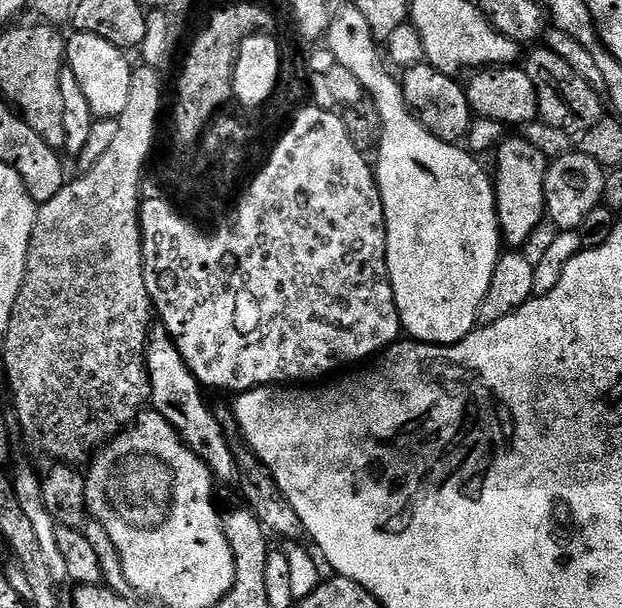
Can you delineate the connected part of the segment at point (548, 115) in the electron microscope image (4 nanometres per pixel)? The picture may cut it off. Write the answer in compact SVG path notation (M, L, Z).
M547 47L536 48L531 50L533 53L528 57L526 68L530 83L534 83L534 91L538 91L539 120L545 121L552 129L561 129L562 132L573 135L594 127L594 123L606 116L606 105L601 94L594 92L590 83L586 83L586 79L582 79L582 75L578 75L578 71L574 71L574 67L570 67L570 63L562 59L562 55L554 55L554 51Z

